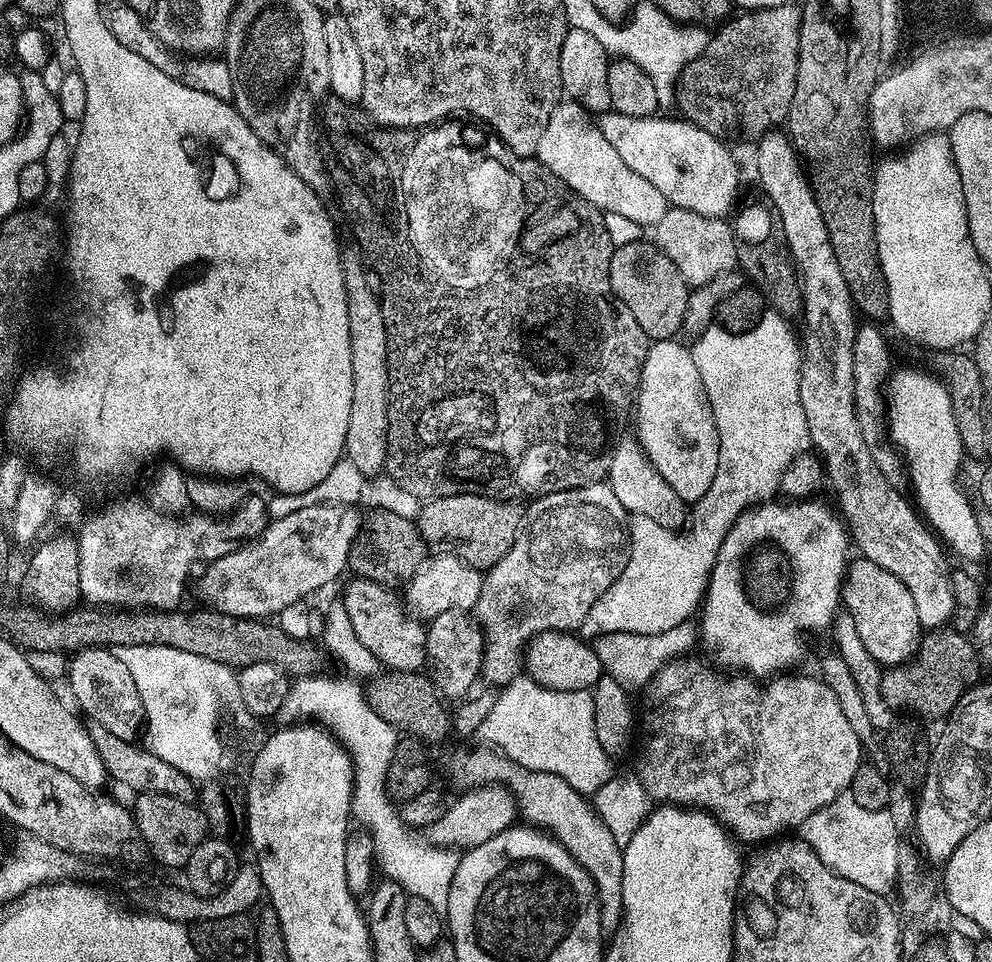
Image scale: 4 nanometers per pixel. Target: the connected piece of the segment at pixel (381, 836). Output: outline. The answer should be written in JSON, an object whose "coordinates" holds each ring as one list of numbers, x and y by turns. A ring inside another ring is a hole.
{"coordinates":[[316,675,299,677,289,687,288,697,286,702,282,702,278,720,281,725,291,726,305,718,314,719,330,729,344,745,352,759,351,817,355,821,357,819,361,823,359,825,372,834,377,863,380,860,380,844,388,844,388,840,396,840,396,836,405,836,408,832,386,786,386,774,389,773,398,733,370,706,365,689,355,679]]}

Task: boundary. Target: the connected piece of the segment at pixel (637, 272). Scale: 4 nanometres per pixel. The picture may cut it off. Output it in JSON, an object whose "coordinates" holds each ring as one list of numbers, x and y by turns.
{"coordinates":[[643,238,617,247,610,258,610,286,626,310,634,314,634,322,642,326,649,341,671,340,681,335,690,286,678,274,678,266,655,243]]}

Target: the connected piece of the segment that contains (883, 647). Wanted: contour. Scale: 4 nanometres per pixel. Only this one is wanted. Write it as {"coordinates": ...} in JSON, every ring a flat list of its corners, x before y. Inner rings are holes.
{"coordinates":[[863,558,853,559,844,578,842,604,850,618,854,618,854,626,858,626,858,638,862,638,862,646,870,650,870,654,881,666,904,666,917,655,922,639,918,609,914,606,910,590,906,590,906,586,902,586,902,582,898,582,898,578,890,574,890,570,882,570,882,566,874,566,874,562]]}

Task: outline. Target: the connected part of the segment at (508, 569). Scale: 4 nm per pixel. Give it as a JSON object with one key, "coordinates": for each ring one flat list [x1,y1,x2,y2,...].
{"coordinates":[[606,482,565,492,546,493,533,499,529,504,532,505,523,509,520,533,516,536,514,546,493,568,487,569,482,594,474,609,475,619,480,621,480,626,484,629,484,661,480,664,480,675,483,683,488,686,503,686,521,675,520,668,522,672,526,664,526,649,536,636,542,635,544,632,572,632,580,623,583,625,590,614,590,606,594,606,594,602,598,598,602,598,602,594,606,594,606,590,610,590,612,581,619,578,622,570,626,570,630,543,630,516,624,511,622,502,618,502,618,498,614,498,614,490]]}

